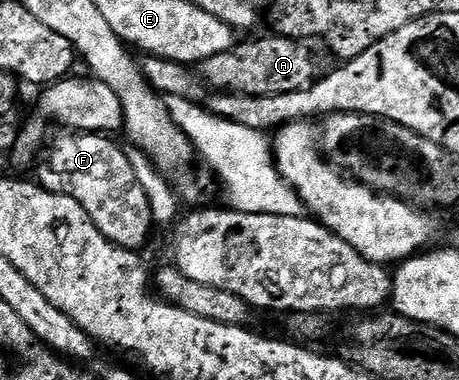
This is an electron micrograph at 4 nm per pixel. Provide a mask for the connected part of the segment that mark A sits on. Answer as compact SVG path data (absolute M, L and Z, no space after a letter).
M275 33L269 35L269 39L256 39L253 43L237 42L228 51L203 60L198 67L200 78L213 92L250 97L300 91L315 83L320 63L316 60L316 51L312 45L299 39L286 39Z

